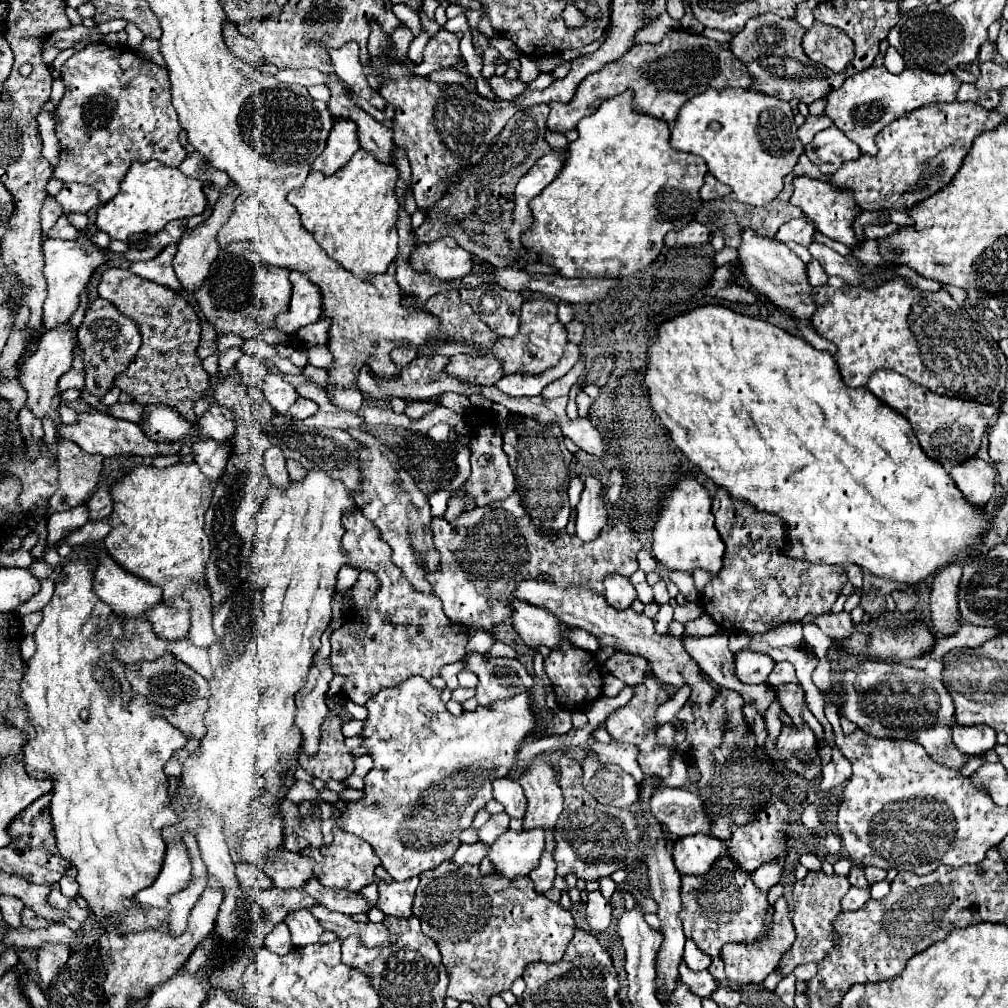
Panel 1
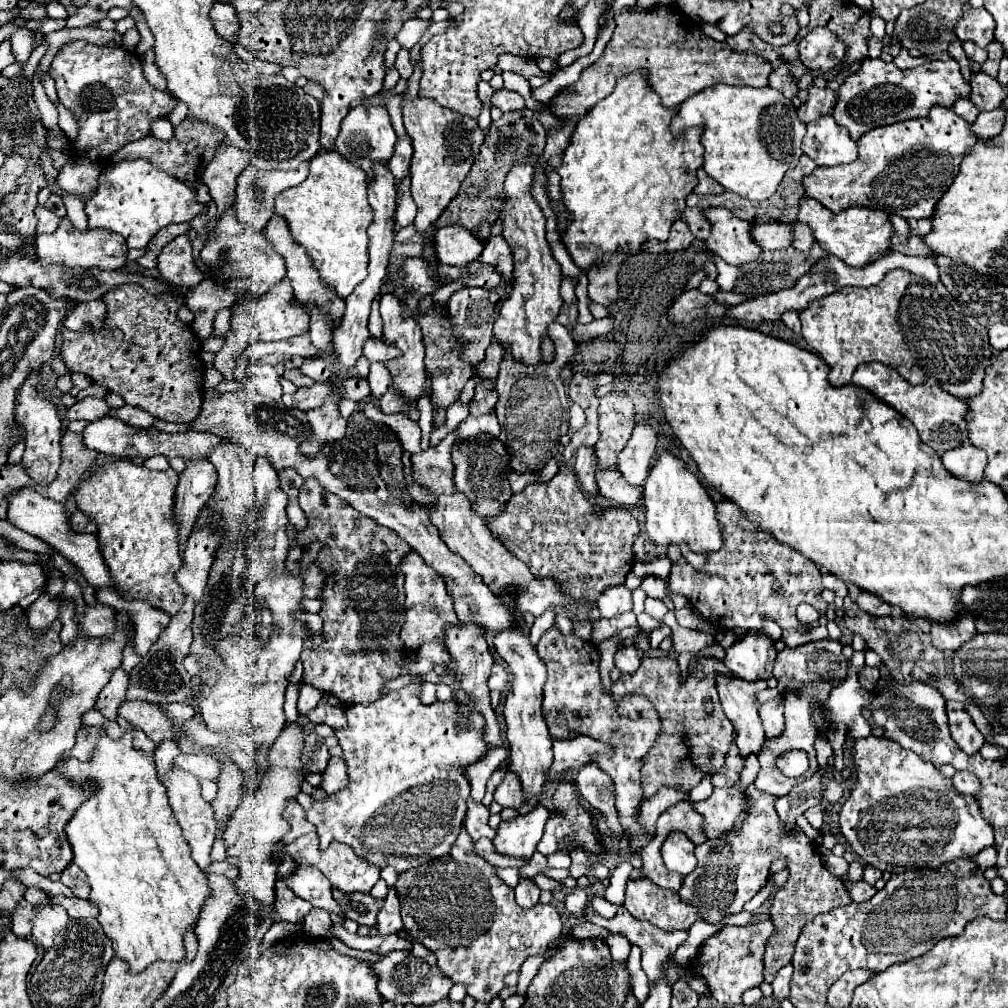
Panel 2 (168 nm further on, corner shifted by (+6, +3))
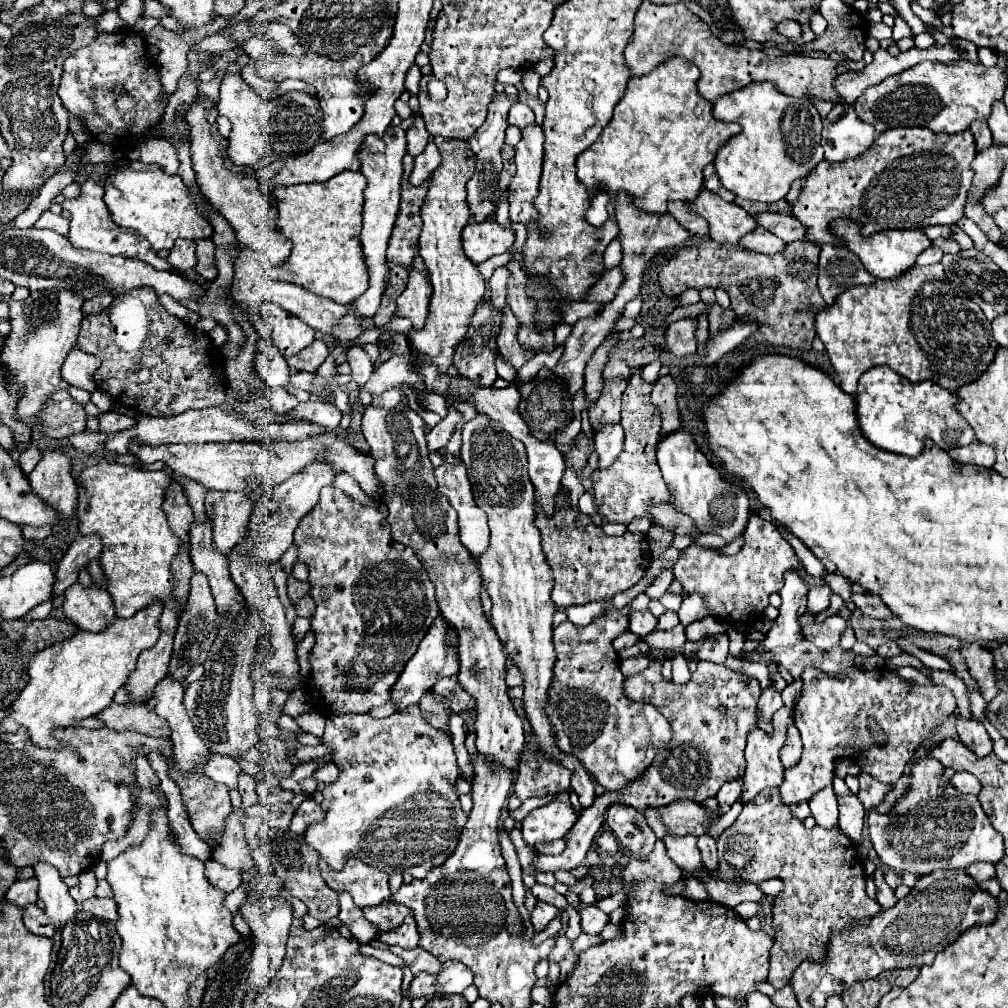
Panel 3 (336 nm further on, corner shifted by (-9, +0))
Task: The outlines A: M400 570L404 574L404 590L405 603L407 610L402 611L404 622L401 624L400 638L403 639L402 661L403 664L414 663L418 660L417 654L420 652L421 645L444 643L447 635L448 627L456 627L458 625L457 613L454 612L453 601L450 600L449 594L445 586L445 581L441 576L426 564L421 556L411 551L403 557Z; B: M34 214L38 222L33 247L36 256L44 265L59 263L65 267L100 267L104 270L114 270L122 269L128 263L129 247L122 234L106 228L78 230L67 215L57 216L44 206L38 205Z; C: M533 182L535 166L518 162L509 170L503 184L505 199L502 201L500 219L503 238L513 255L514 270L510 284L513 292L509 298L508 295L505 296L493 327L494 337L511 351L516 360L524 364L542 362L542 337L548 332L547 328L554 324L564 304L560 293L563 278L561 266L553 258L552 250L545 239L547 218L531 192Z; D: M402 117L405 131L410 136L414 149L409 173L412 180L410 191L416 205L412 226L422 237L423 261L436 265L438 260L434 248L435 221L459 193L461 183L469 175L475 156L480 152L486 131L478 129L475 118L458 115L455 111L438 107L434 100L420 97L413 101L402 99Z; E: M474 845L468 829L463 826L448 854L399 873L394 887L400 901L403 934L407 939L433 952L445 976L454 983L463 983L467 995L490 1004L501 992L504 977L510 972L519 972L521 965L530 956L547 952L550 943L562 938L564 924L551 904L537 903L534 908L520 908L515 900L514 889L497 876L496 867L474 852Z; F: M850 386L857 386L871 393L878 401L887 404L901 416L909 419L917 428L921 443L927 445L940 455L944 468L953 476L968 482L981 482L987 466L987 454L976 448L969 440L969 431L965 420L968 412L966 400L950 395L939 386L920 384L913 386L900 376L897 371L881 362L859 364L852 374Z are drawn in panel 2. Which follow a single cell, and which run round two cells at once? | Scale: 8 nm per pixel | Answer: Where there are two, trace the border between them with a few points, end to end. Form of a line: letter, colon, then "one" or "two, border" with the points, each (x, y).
A: one
B: two, border (60, 217), (54, 230), (36, 235)
C: one
D: one
E: one
F: two, border (969, 443), (962, 443), (947, 449), (940, 455)

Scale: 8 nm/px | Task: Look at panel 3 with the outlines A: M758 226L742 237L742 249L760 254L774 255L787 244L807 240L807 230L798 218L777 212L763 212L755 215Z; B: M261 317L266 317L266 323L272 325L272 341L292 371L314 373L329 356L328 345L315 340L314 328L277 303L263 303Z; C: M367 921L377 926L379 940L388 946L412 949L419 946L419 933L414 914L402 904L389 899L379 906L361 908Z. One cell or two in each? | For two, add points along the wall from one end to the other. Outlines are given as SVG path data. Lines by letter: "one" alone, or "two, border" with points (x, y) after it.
A: two, border (758, 226), (764, 226), (786, 244)
B: two, border (314, 339), (297, 353), (285, 356)
C: two, border (411, 913), (393, 928), (379, 932)

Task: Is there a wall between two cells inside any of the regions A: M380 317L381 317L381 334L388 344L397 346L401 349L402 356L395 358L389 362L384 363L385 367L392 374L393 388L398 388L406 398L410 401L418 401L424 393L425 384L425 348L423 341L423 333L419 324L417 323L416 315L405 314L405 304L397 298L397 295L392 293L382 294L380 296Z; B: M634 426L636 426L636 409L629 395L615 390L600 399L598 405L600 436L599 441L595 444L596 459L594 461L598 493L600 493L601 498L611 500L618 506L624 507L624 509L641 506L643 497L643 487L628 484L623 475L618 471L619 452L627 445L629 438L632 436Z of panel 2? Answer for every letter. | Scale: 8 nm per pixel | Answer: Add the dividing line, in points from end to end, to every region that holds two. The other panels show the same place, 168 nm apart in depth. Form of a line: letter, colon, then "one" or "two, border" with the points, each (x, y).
A: one
B: two, border (597, 458), (597, 465), (603, 470), (611, 469), (617, 471)

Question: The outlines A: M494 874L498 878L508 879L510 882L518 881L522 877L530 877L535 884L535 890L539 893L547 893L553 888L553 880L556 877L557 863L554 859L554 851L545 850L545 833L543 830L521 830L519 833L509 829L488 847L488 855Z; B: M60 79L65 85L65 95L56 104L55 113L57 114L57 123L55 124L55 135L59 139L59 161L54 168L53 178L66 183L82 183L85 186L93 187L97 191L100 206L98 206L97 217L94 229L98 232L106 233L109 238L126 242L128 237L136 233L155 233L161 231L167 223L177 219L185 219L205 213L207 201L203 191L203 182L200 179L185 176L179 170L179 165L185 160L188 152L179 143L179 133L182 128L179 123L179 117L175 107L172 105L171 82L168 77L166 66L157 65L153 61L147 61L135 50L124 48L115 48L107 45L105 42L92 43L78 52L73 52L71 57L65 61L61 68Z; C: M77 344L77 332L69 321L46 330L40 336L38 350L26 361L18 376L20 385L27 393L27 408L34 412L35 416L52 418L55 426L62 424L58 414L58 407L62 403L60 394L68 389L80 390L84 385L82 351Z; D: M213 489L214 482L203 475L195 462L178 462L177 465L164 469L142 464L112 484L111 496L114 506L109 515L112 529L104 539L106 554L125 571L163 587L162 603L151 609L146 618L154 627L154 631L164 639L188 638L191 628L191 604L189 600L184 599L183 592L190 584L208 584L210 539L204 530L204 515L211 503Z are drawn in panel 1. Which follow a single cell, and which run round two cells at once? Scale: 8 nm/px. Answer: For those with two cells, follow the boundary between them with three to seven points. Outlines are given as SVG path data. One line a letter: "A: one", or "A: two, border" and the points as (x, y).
A: two, border (544, 849), (538, 863), (527, 875)
B: two, border (178, 168), (155, 159), (135, 160), (126, 170), (116, 193), (107, 202), (100, 205)
C: two, border (76, 345), (71, 368), (57, 382), (57, 390), (60, 393)
D: two, border (162, 602), (180, 609), (189, 610)

